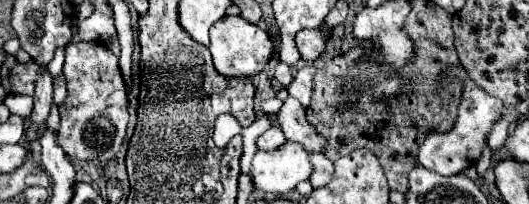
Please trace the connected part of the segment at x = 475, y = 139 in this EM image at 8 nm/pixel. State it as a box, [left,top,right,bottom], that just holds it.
[418,66,502,176]

